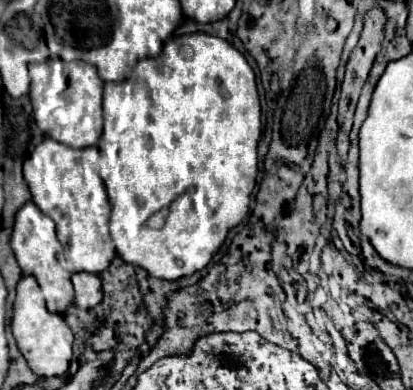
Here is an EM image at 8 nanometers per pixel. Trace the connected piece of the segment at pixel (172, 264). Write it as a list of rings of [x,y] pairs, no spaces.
[[[191,33],[191,35],[171,37],[161,51],[161,61],[157,57],[157,65],[155,65],[155,59],[139,59],[137,65],[133,67],[133,75],[129,77],[129,81],[105,83],[103,119],[105,119],[105,127],[99,139],[99,153],[101,153],[99,167],[101,167],[101,179],[105,181],[105,187],[113,205],[109,229],[111,229],[111,239],[115,243],[119,257],[131,265],[143,267],[149,275],[159,279],[179,279],[203,269],[211,261],[215,251],[221,247],[221,243],[225,241],[229,229],[239,225],[241,219],[247,215],[251,191],[255,189],[257,183],[259,173],[257,146],[261,138],[261,107],[255,73],[249,67],[247,59],[225,39],[209,35],[209,33]]]

